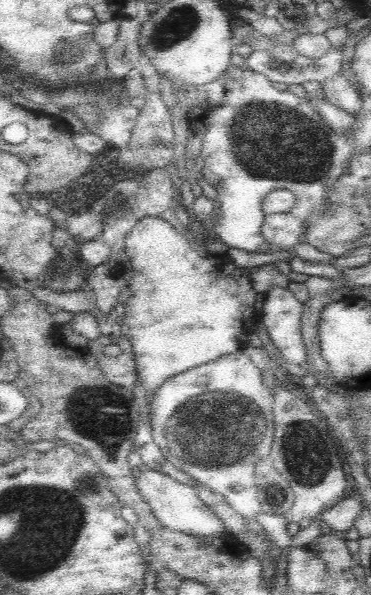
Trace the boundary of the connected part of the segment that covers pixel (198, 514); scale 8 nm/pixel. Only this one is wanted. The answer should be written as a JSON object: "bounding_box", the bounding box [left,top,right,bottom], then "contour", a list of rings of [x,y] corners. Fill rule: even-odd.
{"bounding_box":[136,467,225,537],"contour":[[[140,467],[136,471],[136,486],[141,497],[149,504],[163,528],[189,535],[219,537],[225,531],[221,518],[196,494],[194,486],[182,484],[155,469]]]}

